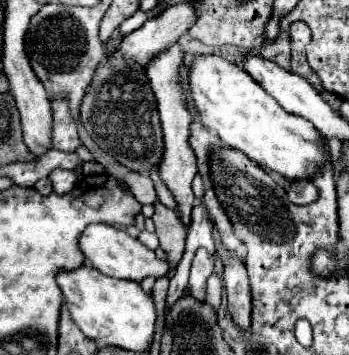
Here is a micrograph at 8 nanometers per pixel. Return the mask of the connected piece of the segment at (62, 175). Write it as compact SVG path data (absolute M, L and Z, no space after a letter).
M54 170L52 172L52 186L56 194L66 194L74 188L76 184L76 174L70 170Z

